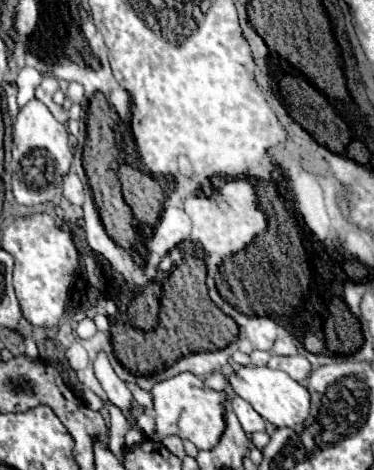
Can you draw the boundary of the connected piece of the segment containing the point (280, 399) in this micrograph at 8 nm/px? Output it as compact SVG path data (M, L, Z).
M239 367L231 377L229 383L233 387L233 391L243 397L247 403L251 403L251 407L269 423L273 423L275 427L295 427L299 423L303 423L309 415L309 391L305 385L293 381L287 373L283 371L273 371L269 367Z

